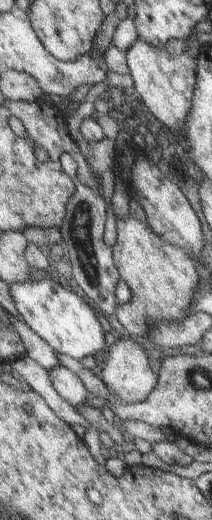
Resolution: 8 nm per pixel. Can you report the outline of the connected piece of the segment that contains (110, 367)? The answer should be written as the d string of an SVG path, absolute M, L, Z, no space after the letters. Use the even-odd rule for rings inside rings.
M125 336L114 342L106 352L103 369L100 371L101 380L117 399L127 403L143 402L154 390L157 376L153 374L147 362L143 348L139 348L137 339Z

